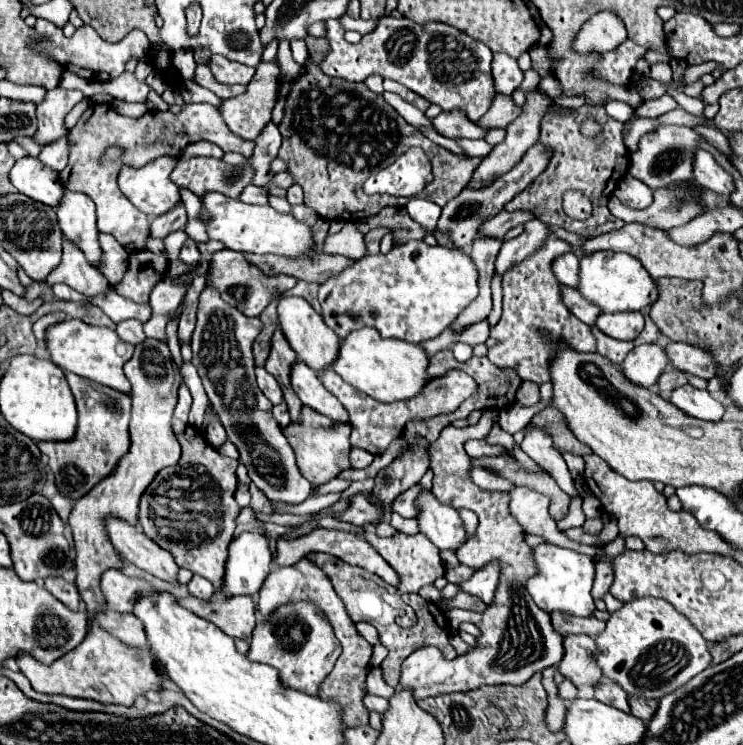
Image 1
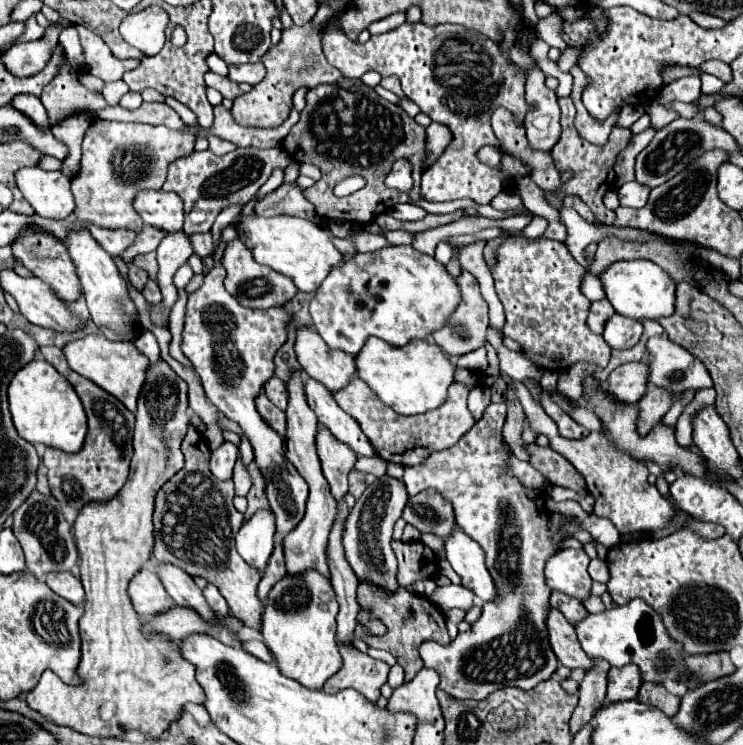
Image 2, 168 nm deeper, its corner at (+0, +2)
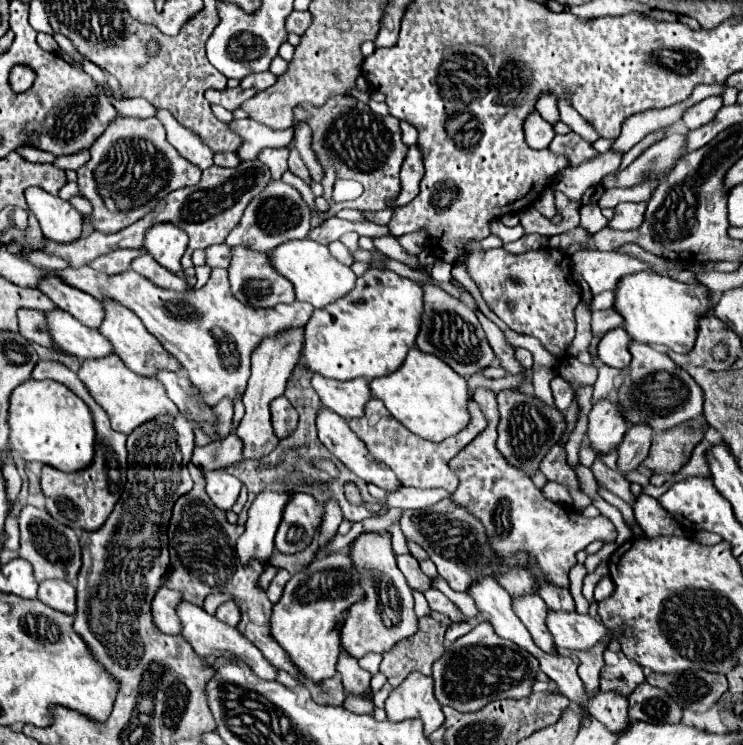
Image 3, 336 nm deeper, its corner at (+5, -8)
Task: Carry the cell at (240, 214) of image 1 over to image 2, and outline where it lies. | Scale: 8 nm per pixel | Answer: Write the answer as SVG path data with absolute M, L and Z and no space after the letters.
M247 216L247 238L245 232L241 232L239 238L247 244L247 248L253 252L259 264L265 264L289 276L301 292L315 292L321 286L321 282L327 278L329 270L337 268L345 260L345 254L341 254L333 246L331 234L325 228L317 226L315 222L303 218Z

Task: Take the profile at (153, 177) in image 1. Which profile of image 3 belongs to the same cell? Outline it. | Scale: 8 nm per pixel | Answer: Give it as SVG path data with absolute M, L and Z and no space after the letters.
M160 222L146 230L144 246L158 264L180 274L180 258L188 246L188 236L172 222Z

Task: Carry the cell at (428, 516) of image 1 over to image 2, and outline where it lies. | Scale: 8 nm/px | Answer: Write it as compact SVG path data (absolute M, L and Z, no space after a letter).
M457 526L445 540L445 550L449 564L461 576L461 584L465 588L473 590L481 602L491 602L497 598L497 586L485 566L485 554L473 538Z

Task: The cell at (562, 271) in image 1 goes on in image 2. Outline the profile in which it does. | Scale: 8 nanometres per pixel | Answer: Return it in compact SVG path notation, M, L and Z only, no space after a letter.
M589 272L585 274L581 292L583 292L591 302L595 302L595 300L603 300L603 298L605 298L605 292L601 290L601 280L595 278L595 276L591 276Z

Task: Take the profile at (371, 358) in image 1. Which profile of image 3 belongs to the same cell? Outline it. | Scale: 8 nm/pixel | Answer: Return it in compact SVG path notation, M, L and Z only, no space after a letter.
M412 348L404 360L404 364L388 374L370 380L370 390L376 398L380 398L386 406L386 410L404 424L410 432L440 442L448 436L454 436L454 432L460 432L464 424L468 424L468 384L466 378L456 374L446 362L442 362L438 356L426 354L418 348Z

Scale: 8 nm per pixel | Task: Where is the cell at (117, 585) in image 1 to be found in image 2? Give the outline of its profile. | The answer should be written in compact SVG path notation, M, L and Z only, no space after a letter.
M145 566L129 584L129 596L133 600L133 606L137 614L141 616L153 616L159 612L165 612L175 606L173 598L165 594L165 588L161 586L161 580L149 566Z

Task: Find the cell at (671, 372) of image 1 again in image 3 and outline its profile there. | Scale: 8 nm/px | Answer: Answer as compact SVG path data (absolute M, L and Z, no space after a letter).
M646 422L632 424L618 446L618 466L622 472L638 468L652 446L652 428Z

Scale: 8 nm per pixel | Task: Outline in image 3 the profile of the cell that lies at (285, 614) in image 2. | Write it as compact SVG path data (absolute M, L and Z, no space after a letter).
M348 552L318 556L312 564L308 564L308 568L304 568L304 572L298 572L286 582L282 598L272 608L270 632L306 680L318 684L336 676L340 614L360 596L362 590L352 572Z

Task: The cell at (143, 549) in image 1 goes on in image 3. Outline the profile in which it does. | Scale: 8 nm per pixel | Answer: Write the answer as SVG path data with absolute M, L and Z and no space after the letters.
M180 600L176 612L178 612L178 618L182 622L182 636L184 636L184 640L200 656L228 656L228 658L238 658L238 660L244 660L260 678L264 678L264 680L274 680L276 678L276 668L272 664L268 664L268 660L264 660L264 656L260 656L260 650L256 650L254 644L244 634L240 634L236 628L232 628L232 626L216 620L204 608L200 608L200 606L192 604L192 602L186 602L186 600Z

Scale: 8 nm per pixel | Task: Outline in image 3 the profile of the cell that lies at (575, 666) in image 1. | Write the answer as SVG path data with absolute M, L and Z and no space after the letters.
M538 594L524 596L524 600L514 600L514 610L516 610L516 616L522 620L522 624L526 626L526 630L530 632L534 644L540 646L544 652L554 654L556 644L546 626L548 606L544 604L544 600Z

